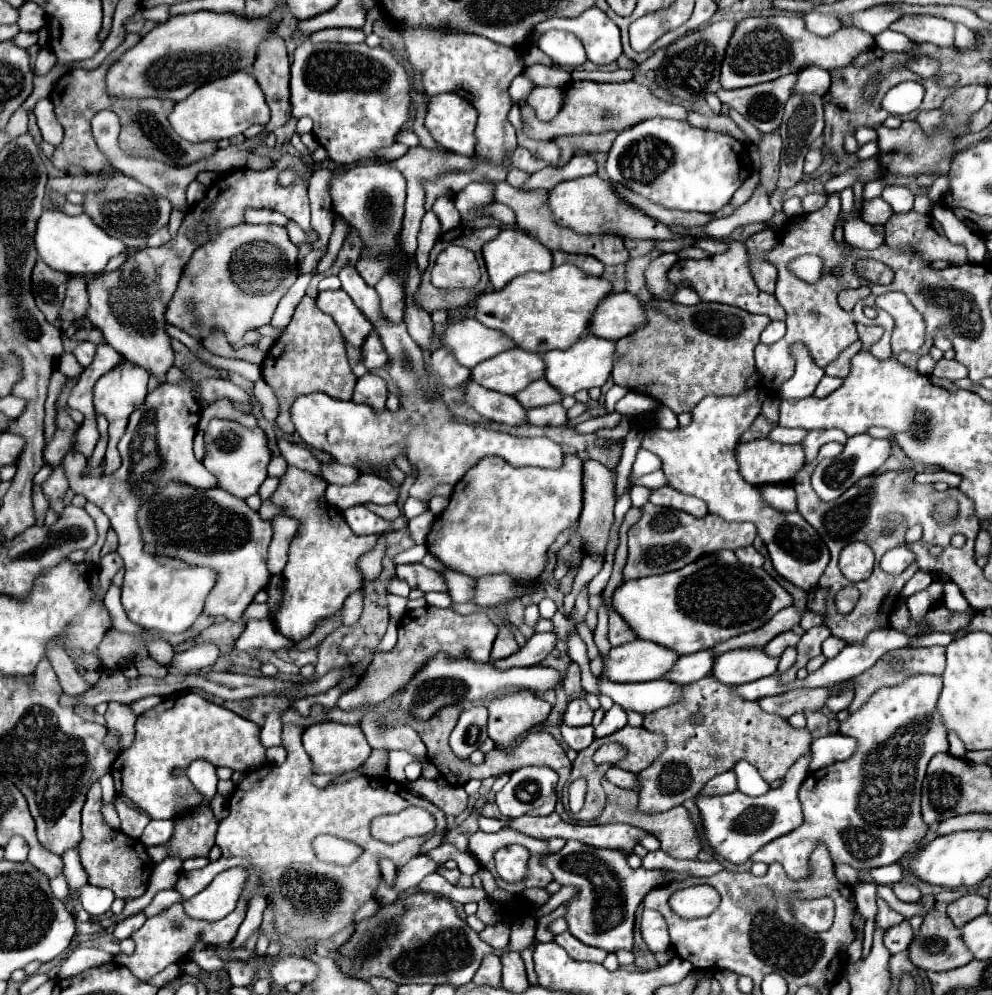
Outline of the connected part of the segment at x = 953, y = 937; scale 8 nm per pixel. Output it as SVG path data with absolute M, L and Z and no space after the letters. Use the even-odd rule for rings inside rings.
M930 909L908 947L910 961L924 971L950 971L970 963L972 955L958 931L948 915Z

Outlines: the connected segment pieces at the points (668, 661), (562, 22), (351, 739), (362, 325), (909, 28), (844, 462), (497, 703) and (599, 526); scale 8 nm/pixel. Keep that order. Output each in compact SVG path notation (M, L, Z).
M634 639L610 649L610 653L604 657L604 677L612 679L614 683L654 681L660 679L676 659L678 653L662 645Z
M590 7L576 19L556 17L556 19L542 21L534 29L540 33L546 33L548 29L564 29L578 35L584 43L588 59L596 65L608 65L622 55L620 29L598 7Z
M316 723L304 729L302 733L304 749L312 761L314 773L328 773L328 775L344 775L348 771L354 771L366 763L366 759L372 753L372 747L368 745L362 729L358 725L344 725L344 723Z
M342 289L322 291L316 297L316 307L320 307L320 311L328 313L336 321L344 339L354 347L360 347L372 329L372 323L364 319L364 313L352 303L348 293L344 293Z
M904 15L890 25L892 31L904 33L914 43L934 43L938 47L954 45L954 25L950 21L940 21L934 15Z
M866 433L848 437L844 451L836 459L822 459L812 473L812 487L822 501L832 501L840 497L846 489L850 489L858 479L878 473L884 461L890 457L890 441L888 439L874 439Z
M532 691L498 695L488 703L488 737L496 747L508 747L522 733L548 719L552 705Z
M584 461L582 465L582 513L578 519L578 529L586 537L588 553L604 553L608 543L608 531L612 525L614 509L614 483L612 471L598 461Z

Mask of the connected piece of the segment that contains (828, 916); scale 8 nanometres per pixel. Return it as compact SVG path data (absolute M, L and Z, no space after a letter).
M828 897L812 899L812 901L792 901L792 913L798 923L820 933L828 931L834 921L834 901Z

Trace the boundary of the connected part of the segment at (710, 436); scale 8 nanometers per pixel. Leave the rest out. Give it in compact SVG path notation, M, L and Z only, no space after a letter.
M762 387L746 389L736 397L704 397L698 407L692 409L692 421L688 427L676 427L672 431L652 427L644 431L640 447L656 453L662 459L662 471L668 487L706 501L708 511L726 521L752 521L758 527L758 535L762 537L778 575L802 591L812 591L830 561L828 547L800 513L780 513L762 503L758 487L740 477L734 457L740 435L760 415L760 407L766 397L768 395L762 391Z

